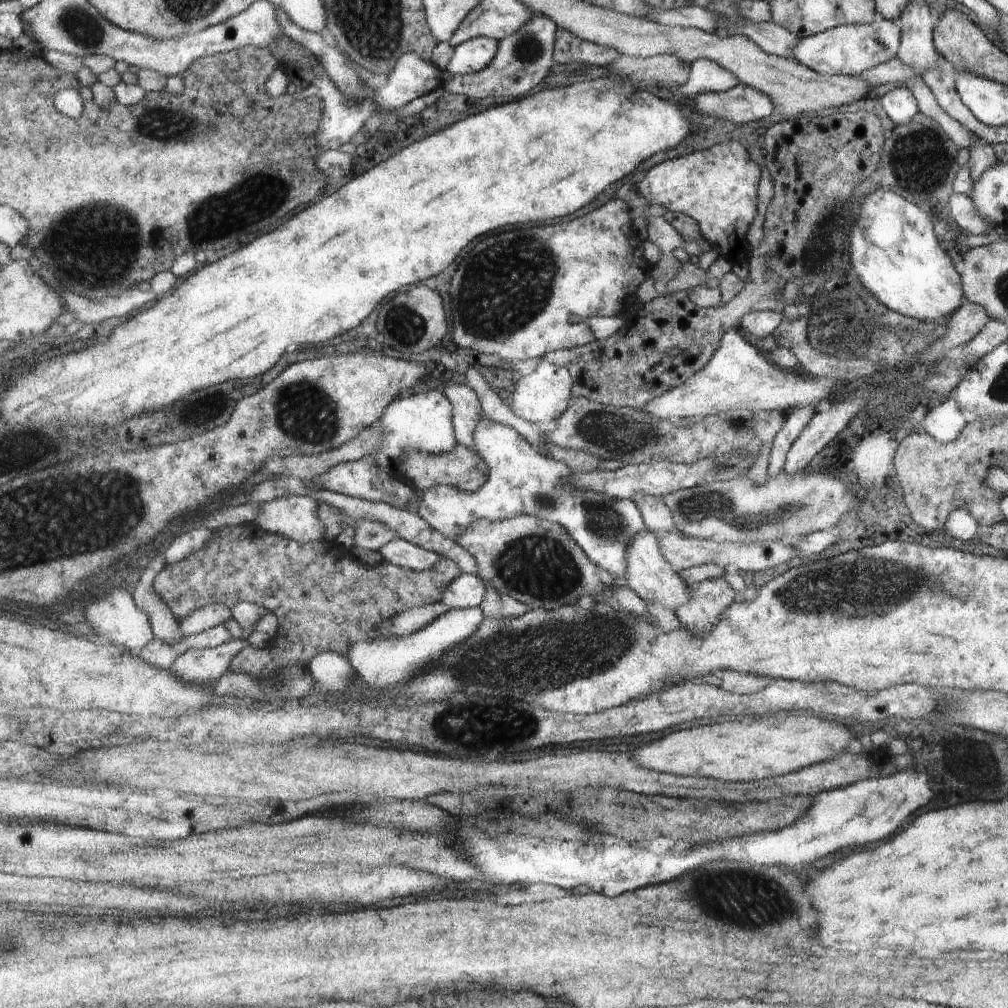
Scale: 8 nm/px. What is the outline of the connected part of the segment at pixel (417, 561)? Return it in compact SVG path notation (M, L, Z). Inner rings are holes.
M401 538L387 543L387 546L384 546L379 552L385 561L418 573L435 568L443 558L440 554L422 549Z

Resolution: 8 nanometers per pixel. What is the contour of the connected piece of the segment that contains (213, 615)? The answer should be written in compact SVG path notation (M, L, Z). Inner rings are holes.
M221 603L217 605L211 605L205 609L196 610L185 621L179 622L180 627L184 634L188 637L196 635L215 627L221 627L227 620L234 618L229 606L225 606Z

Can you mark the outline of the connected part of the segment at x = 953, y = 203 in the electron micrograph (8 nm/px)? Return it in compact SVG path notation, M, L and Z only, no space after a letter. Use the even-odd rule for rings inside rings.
M951 192L947 197L947 206L953 224L969 234L981 234L993 228L982 222L982 218L979 218L972 208L971 199L967 195Z

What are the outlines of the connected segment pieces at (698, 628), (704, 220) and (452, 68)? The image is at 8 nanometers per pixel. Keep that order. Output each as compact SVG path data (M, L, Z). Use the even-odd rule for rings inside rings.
M723 577L704 580L690 587L692 601L678 608L677 617L687 630L702 639L733 602L733 590L725 584Z
M737 141L716 143L707 150L671 159L652 168L638 190L654 204L675 211L699 223L700 235L733 265L747 264L750 246L745 239L755 216L759 169Z
M477 37L454 48L446 68L448 75L468 75L486 69L498 53L498 40Z

